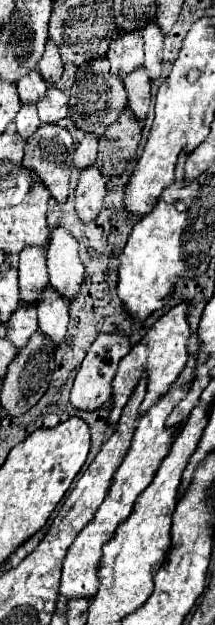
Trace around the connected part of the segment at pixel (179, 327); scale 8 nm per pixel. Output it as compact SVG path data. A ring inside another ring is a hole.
M178 304L174 306L168 314L164 314L150 330L148 334L140 340L140 344L136 344L128 356L122 358L120 366L118 366L118 372L112 380L112 388L114 388L114 394L112 394L112 400L114 400L114 406L110 410L110 416L108 416L108 424L116 424L120 420L120 414L122 414L122 408L126 406L128 398L132 396L134 388L138 386L142 374L148 376L148 388L146 388L146 398L140 406L140 416L144 416L150 406L154 406L168 390L170 386L176 382L176 378L180 376L180 372L184 370L186 366L186 360L188 360L188 354L186 354L186 342L190 338L190 326L186 322L186 304Z

